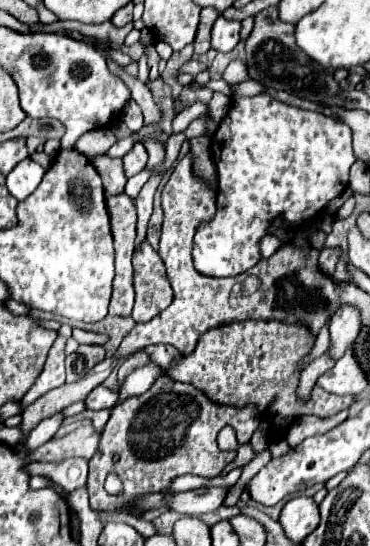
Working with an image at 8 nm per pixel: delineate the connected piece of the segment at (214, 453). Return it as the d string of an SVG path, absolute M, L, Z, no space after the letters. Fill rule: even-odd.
M168 374L158 376L144 394L120 400L120 404L112 408L112 416L102 432L100 450L90 460L90 506L95 511L120 512L123 511L122 506L127 505L130 506L128 513L139 516L140 512L132 508L134 496L166 492L166 484L180 474L198 474L204 478L218 476L236 458L236 450L222 452L216 444L218 432L226 424L234 426L238 444L244 444L250 442L258 428L260 414L256 414L256 406L218 406L192 384L180 384L168 378ZM114 454L120 456L118 462L112 462ZM110 472L114 472L124 484L121 496L111 496L104 490L104 482Z

